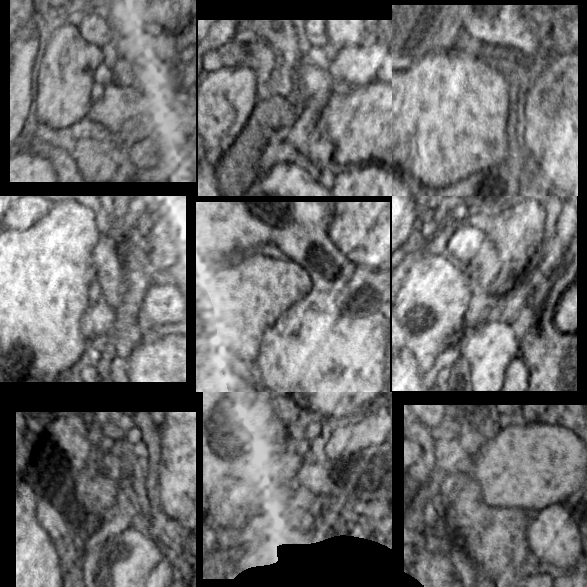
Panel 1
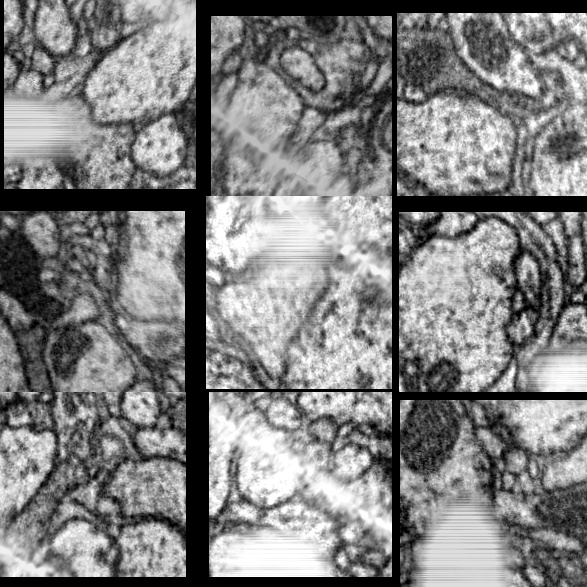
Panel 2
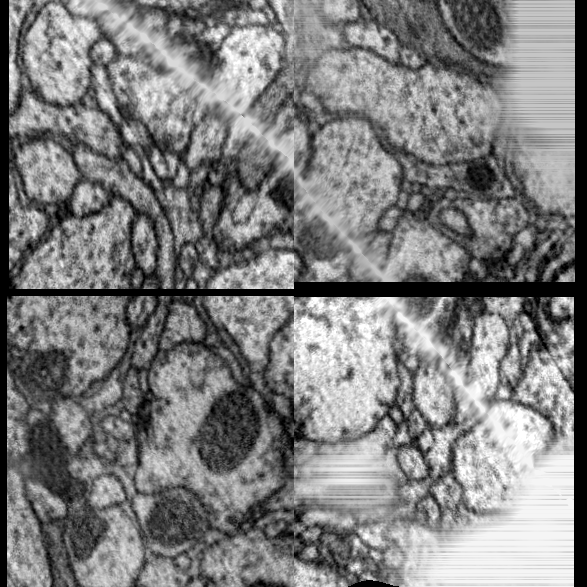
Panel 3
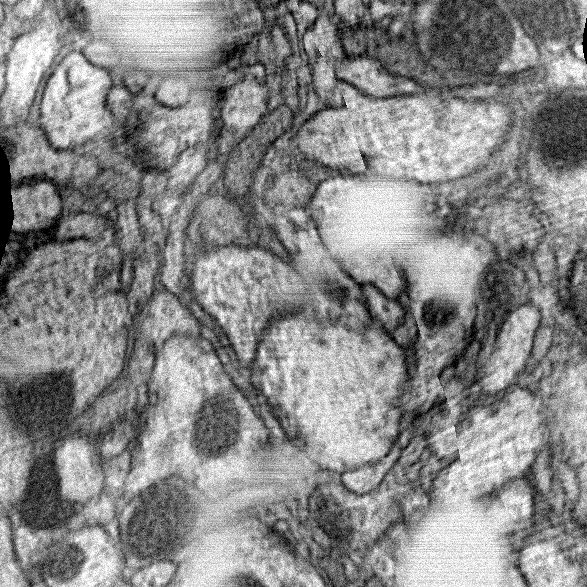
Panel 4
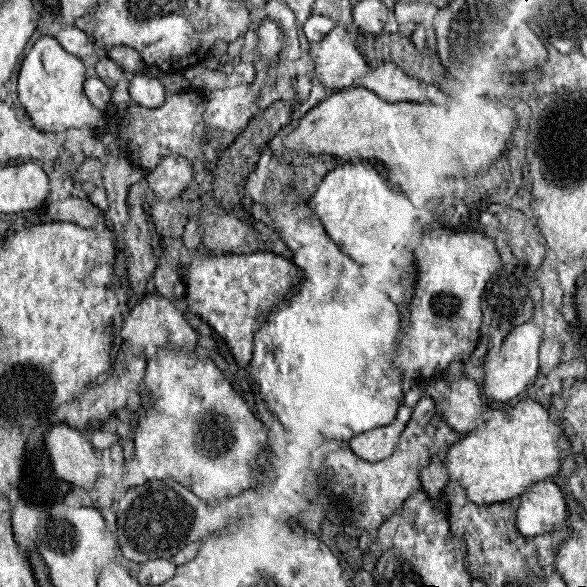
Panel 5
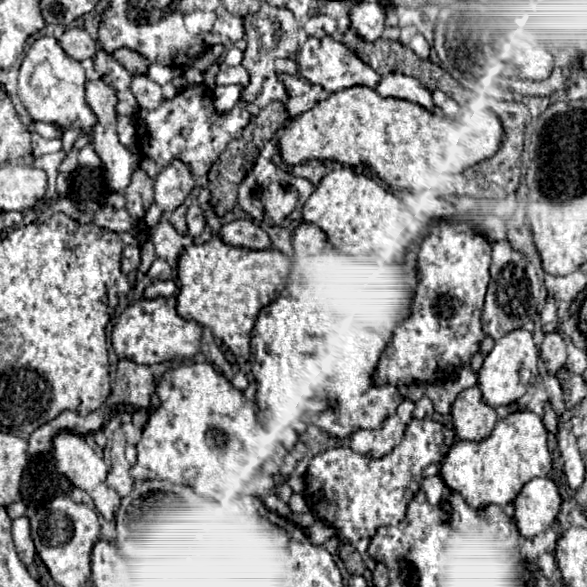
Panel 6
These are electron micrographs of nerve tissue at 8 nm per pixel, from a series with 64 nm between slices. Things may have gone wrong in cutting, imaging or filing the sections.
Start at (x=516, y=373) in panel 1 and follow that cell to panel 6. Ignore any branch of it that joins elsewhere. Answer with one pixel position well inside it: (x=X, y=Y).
(x=553, y=349)

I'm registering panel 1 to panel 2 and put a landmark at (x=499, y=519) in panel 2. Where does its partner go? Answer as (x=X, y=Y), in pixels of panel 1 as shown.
(x=290, y=485)

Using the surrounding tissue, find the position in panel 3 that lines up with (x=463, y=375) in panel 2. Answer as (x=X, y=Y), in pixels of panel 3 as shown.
(x=75, y=361)

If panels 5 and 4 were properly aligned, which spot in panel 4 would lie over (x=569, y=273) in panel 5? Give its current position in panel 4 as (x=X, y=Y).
(x=565, y=256)

